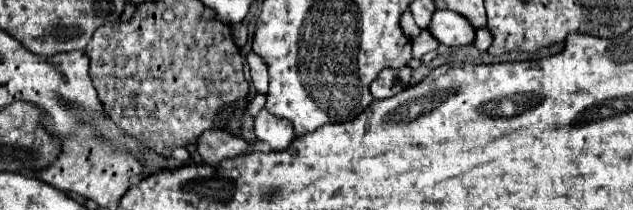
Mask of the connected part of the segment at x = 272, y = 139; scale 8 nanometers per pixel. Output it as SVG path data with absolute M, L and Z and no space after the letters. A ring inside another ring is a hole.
M265 108L255 118L255 134L259 140L267 142L271 150L285 150L295 138L293 124L287 118L269 114Z

